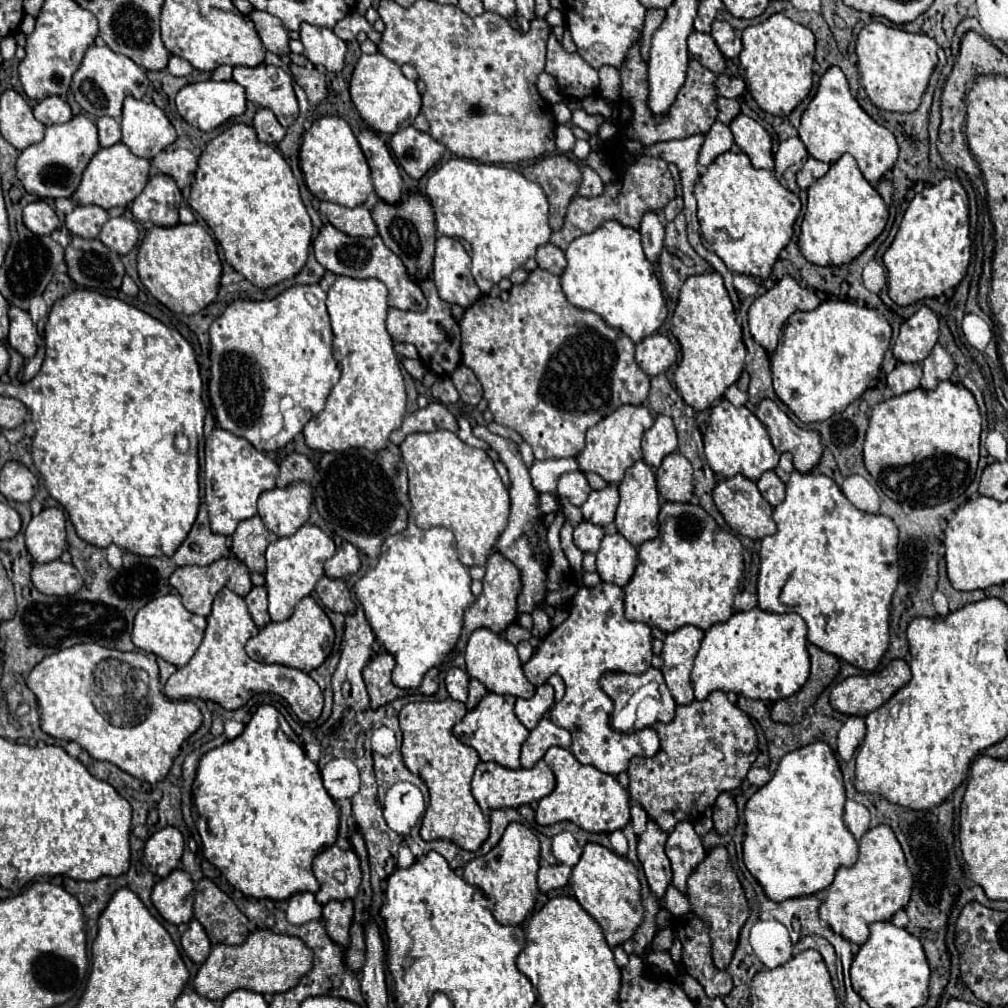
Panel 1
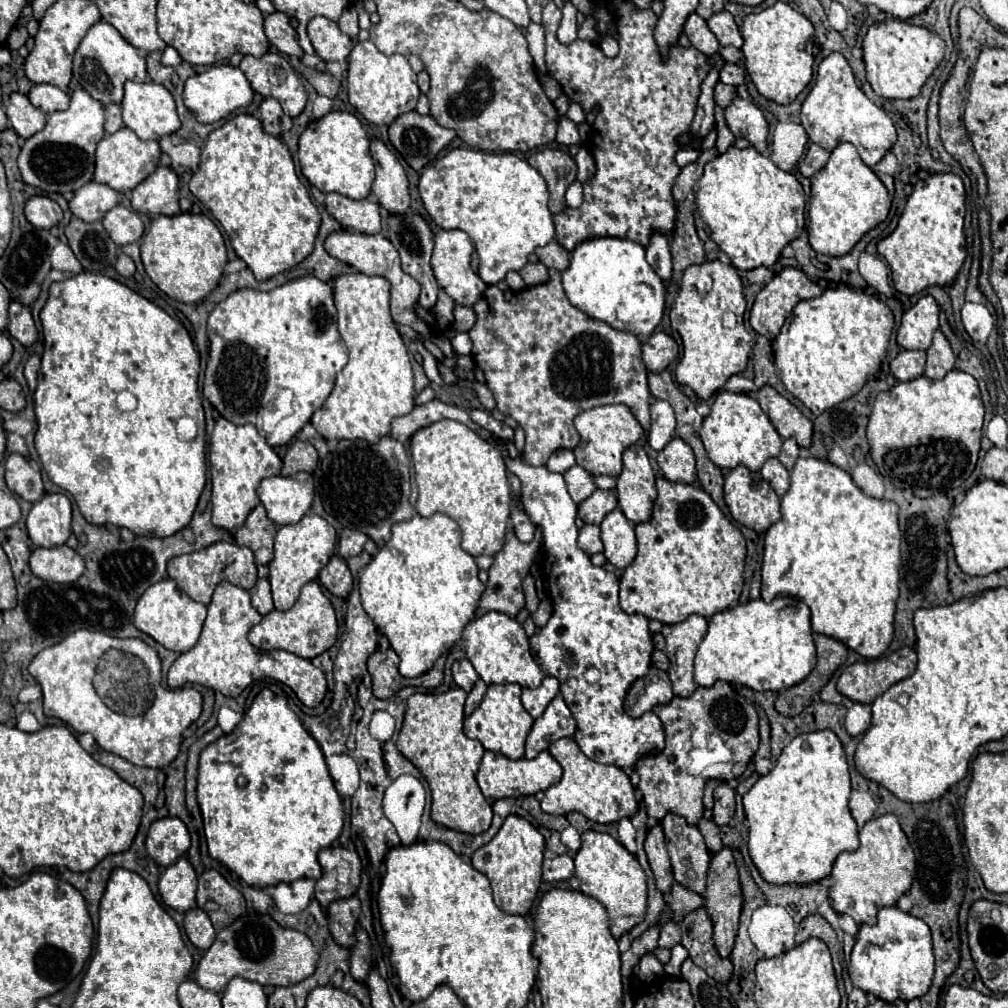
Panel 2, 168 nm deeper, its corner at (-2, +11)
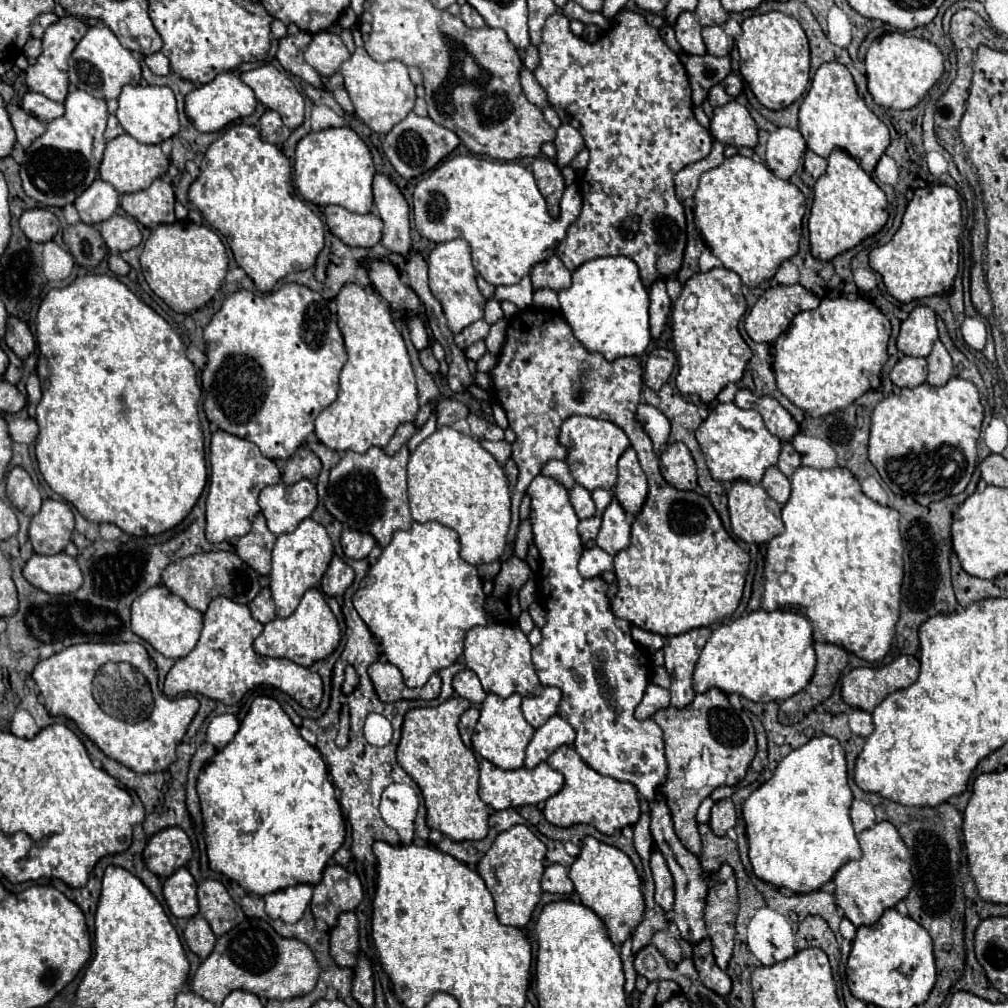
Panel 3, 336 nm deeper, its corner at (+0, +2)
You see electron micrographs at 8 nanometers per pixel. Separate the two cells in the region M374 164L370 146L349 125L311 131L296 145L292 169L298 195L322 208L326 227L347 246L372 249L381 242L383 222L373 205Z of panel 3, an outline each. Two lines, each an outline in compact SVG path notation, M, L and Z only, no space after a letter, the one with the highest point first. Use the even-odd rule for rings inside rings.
M349 125L311 131L296 145L292 163L293 185L301 199L307 203L314 203L320 208L328 205L342 206L356 214L367 214L374 210L372 184L378 169L374 164L377 162L373 159L370 146Z
M328 205L322 211L326 227L347 246L372 249L381 242L383 222L374 210L356 214L342 206Z

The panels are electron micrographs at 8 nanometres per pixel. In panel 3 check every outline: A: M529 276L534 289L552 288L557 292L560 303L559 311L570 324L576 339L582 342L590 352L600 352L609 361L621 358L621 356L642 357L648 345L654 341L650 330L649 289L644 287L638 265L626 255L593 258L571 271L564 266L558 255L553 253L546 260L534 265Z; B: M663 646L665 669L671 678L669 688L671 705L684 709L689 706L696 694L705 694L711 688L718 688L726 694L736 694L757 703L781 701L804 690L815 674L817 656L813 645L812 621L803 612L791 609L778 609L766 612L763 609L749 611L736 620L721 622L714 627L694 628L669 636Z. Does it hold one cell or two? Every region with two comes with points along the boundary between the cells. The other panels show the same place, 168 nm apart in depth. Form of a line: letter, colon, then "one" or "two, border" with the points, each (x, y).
A: two, border (571, 271), (570, 284), (557, 293)
B: two, border (712, 628), (699, 652), (693, 670), (692, 688), (696, 693)

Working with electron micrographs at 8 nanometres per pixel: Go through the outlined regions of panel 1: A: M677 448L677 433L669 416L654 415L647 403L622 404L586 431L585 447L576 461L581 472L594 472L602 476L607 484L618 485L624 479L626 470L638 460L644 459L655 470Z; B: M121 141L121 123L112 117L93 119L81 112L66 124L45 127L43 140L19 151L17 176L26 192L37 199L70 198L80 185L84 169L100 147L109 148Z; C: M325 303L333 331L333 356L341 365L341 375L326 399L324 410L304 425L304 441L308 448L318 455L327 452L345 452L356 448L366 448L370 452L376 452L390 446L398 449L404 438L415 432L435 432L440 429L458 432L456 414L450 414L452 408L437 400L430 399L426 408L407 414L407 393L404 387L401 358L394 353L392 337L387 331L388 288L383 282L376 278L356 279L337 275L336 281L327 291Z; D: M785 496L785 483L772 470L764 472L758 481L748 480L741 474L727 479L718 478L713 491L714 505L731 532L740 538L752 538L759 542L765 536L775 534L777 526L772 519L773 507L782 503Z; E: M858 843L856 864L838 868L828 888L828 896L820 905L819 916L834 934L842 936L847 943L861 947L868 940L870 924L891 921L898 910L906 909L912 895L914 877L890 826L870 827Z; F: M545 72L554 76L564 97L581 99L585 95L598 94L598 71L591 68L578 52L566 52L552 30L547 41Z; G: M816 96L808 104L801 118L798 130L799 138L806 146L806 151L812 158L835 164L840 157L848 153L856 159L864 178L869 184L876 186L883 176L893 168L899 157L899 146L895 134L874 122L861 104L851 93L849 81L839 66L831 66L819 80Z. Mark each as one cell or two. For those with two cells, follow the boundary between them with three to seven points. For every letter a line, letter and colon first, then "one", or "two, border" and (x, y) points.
A: two, border (655, 415), (653, 422), (642, 434), (640, 448), (643, 458)
B: two, border (95, 119), (98, 143), (101, 146)
C: two, border (406, 413), (401, 423), (390, 433), (390, 445)
D: two, border (756, 481), (757, 490), (773, 506)
E: one
F: one
G: one

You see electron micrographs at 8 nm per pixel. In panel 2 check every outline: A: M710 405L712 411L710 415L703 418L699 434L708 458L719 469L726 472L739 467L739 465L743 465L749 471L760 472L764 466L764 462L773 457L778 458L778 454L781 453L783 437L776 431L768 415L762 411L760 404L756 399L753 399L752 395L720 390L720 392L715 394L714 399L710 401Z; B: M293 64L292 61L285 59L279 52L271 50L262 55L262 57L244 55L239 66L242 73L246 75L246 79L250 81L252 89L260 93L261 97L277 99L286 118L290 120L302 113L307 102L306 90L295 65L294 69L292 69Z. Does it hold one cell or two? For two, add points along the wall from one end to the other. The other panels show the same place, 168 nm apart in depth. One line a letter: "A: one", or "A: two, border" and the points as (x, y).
A: one
B: one

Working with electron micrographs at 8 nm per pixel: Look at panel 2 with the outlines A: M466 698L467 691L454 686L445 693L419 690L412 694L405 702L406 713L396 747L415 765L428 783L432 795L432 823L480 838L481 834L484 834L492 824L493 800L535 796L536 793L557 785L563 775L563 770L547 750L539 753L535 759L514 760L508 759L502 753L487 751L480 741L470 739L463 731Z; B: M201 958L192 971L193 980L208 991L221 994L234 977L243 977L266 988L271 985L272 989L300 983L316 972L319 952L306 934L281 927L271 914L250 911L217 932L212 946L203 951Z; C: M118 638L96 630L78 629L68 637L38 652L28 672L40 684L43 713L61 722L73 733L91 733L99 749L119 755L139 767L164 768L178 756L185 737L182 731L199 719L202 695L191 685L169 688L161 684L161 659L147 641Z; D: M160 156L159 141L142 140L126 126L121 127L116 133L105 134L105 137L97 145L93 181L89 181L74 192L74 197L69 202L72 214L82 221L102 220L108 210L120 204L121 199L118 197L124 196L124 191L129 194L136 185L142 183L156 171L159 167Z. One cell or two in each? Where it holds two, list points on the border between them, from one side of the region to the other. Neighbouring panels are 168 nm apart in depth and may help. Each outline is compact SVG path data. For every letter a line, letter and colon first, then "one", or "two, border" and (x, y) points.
A: two, border (485, 750), (475, 772), (475, 780), (481, 792), (491, 801)
B: one
C: one
D: two, border (93, 181), (106, 183), (120, 195)

